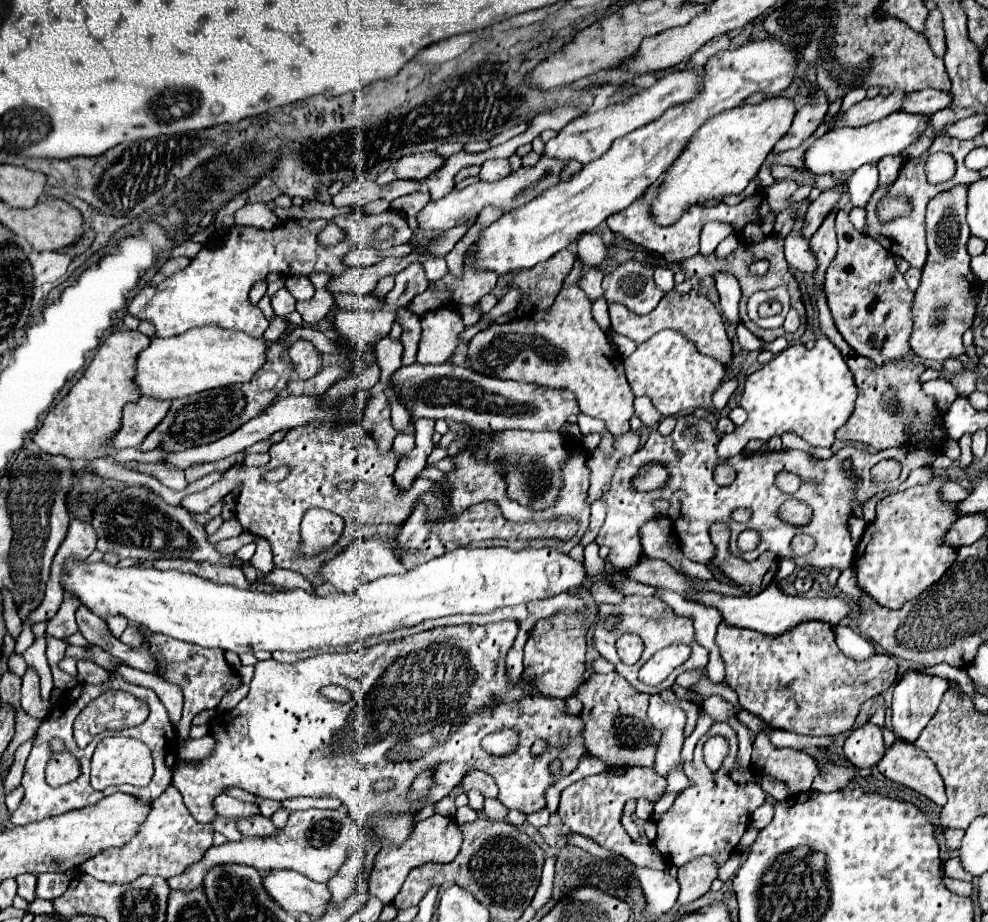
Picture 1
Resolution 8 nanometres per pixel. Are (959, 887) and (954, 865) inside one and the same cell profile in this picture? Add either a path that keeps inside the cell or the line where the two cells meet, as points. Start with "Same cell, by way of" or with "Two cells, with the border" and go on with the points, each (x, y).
Two cells, with the border (946, 861), (945, 874), (947, 877), (952, 879), (959, 879), (965, 882), (971, 882)

